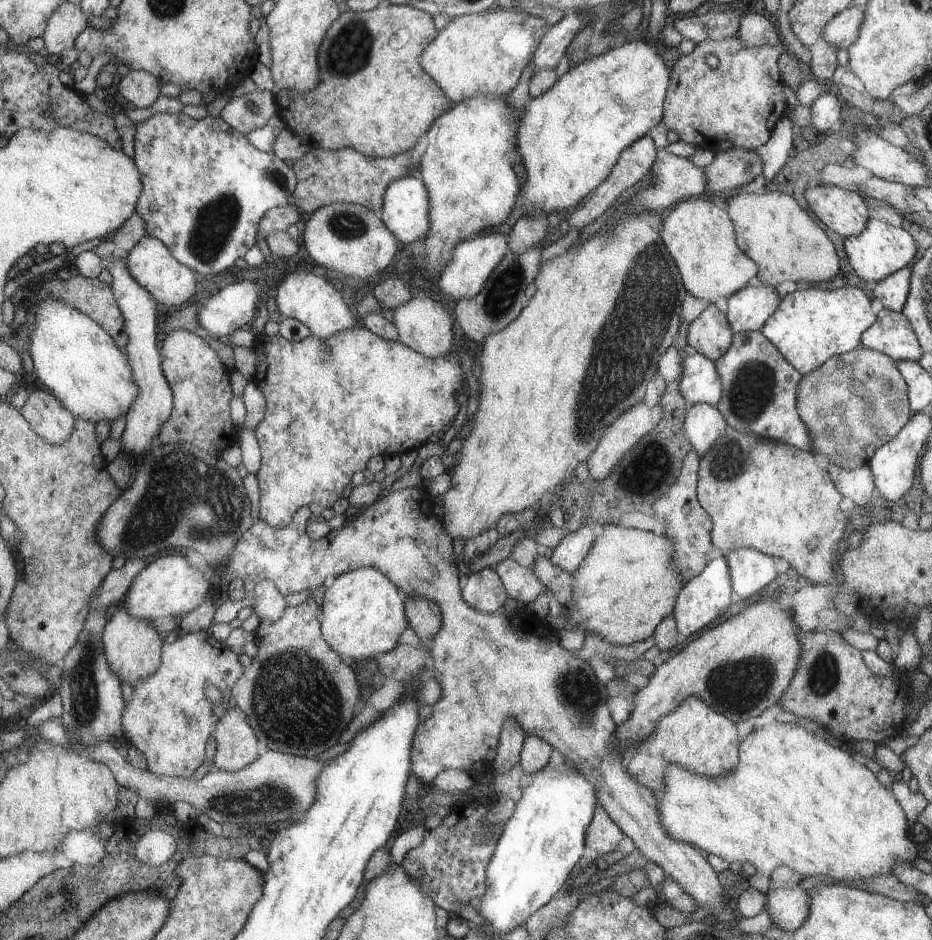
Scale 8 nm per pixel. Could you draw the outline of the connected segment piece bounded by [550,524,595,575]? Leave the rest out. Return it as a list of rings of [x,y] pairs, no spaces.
[[[586,524],[573,532],[565,533],[552,549],[550,560],[562,572],[571,575],[579,566],[579,562],[585,558],[595,538],[592,529],[593,524]]]

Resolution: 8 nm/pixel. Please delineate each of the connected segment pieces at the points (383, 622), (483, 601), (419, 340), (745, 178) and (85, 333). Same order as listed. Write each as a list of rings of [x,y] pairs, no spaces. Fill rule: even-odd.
[[[361,566],[333,578],[323,596],[322,636],[340,658],[375,659],[398,645],[399,634],[406,630],[403,596],[377,568]]]
[[[493,568],[470,574],[461,594],[468,606],[487,613],[498,611],[506,600],[502,580]]]
[[[419,293],[414,298],[409,298],[405,304],[393,308],[391,313],[391,322],[398,334],[398,342],[411,348],[414,352],[435,358],[435,356],[447,354],[449,348],[453,346],[453,332],[451,332],[449,314],[439,302],[431,300],[429,296],[423,296],[423,293]]]
[[[728,149],[713,154],[711,164],[705,166],[706,192],[727,192],[752,182],[763,170],[763,160],[755,149]]]
[[[43,298],[39,306],[33,299],[30,302],[30,309],[25,304],[28,312],[28,319],[31,322],[31,349],[32,360],[35,366],[35,374],[41,385],[52,391],[75,417],[83,416],[93,422],[107,422],[111,425],[117,418],[131,407],[131,402],[135,401],[135,396],[139,393],[139,387],[135,386],[134,379],[131,378],[131,370],[127,366],[127,358],[123,350],[115,343],[111,334],[97,320],[94,320],[77,310],[75,306],[67,304],[61,298]]]

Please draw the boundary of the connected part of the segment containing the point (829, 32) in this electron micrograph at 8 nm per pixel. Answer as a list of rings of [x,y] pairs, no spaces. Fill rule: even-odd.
[[[849,6],[823,26],[823,38],[837,46],[847,49],[859,36],[859,26],[863,24],[863,8]]]

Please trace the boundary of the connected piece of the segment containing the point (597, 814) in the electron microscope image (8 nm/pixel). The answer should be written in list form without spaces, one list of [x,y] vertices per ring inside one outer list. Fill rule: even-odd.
[[[595,808],[593,820],[586,828],[586,850],[591,854],[608,853],[616,850],[623,832],[611,821],[603,808]]]

